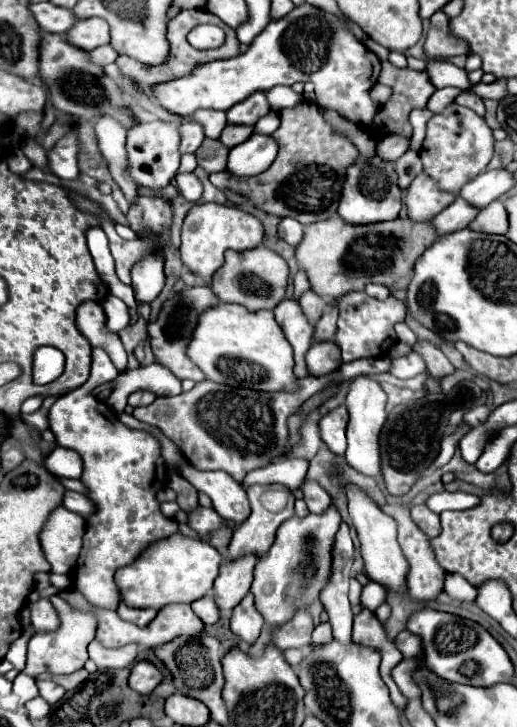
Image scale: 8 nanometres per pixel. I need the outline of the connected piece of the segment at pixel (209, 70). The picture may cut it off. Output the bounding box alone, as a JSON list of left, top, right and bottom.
[149,3,379,125]

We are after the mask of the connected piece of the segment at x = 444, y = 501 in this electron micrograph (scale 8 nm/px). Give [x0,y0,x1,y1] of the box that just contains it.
[426,491,479,514]

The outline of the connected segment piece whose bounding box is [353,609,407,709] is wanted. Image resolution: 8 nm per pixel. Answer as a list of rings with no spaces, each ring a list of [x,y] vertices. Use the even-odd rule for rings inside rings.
[[[363,609],[359,615],[355,615],[353,619],[353,641],[359,645],[367,645],[373,647],[375,651],[381,653],[383,661],[381,661],[381,677],[387,683],[389,691],[391,691],[391,699],[399,709],[405,709],[407,699],[401,695],[399,687],[395,685],[393,677],[391,677],[391,669],[403,659],[401,651],[395,647],[395,643],[387,637],[383,625],[379,623],[379,619],[369,611]]]

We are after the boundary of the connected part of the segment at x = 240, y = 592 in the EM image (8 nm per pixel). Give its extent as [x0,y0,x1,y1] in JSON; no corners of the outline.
[213,553,259,611]

